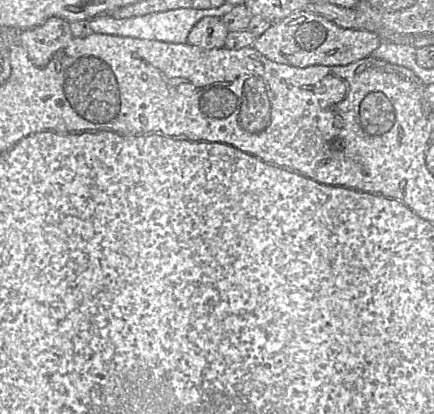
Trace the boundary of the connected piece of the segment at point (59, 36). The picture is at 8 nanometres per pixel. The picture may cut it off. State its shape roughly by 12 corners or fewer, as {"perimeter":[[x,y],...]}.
{"perimeter":[[51,17],[21,31],[19,43],[42,68],[73,38]]}

